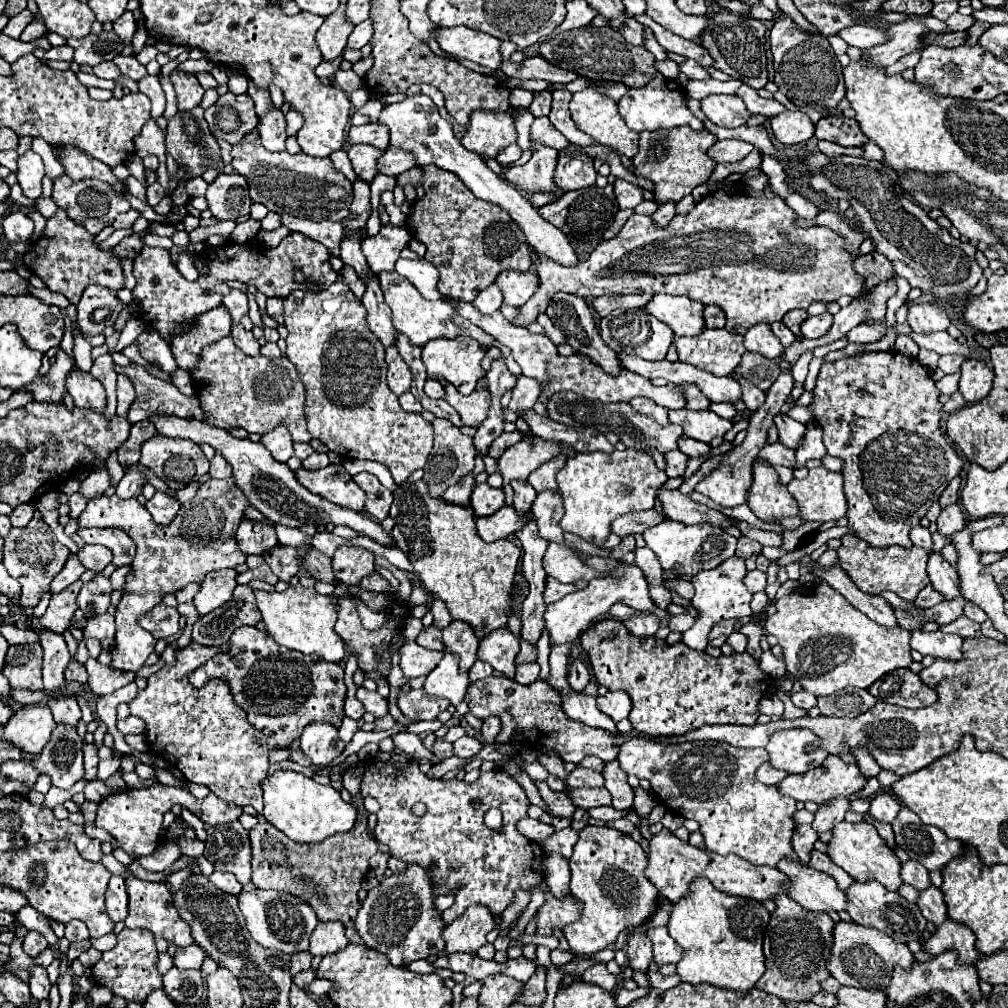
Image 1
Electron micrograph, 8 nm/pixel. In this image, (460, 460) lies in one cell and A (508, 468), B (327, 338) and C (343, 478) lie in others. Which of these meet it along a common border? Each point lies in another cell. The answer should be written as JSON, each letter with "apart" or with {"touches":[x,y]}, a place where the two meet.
{"A":"apart","B":{"touches":[432,446]},"C":"apart"}

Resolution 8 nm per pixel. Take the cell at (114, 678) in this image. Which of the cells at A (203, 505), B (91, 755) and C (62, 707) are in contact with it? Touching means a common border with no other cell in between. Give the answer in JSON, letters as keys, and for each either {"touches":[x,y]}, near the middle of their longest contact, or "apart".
{"A":{"touches":[121,669]},"B":"apart","C":"apart"}

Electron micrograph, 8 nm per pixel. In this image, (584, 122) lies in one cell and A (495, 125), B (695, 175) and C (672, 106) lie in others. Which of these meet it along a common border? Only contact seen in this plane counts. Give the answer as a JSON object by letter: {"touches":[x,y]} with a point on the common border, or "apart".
{"A":"apart","B":{"touches":[638,145]},"C":{"touches":[625,121]}}

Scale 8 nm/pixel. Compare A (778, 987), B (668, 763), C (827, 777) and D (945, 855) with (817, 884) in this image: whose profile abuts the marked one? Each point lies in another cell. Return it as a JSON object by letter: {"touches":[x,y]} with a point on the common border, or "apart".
{"A":{"touches":[804,907]},"B":{"touches":[787,856]},"C":"apart","D":"apart"}

